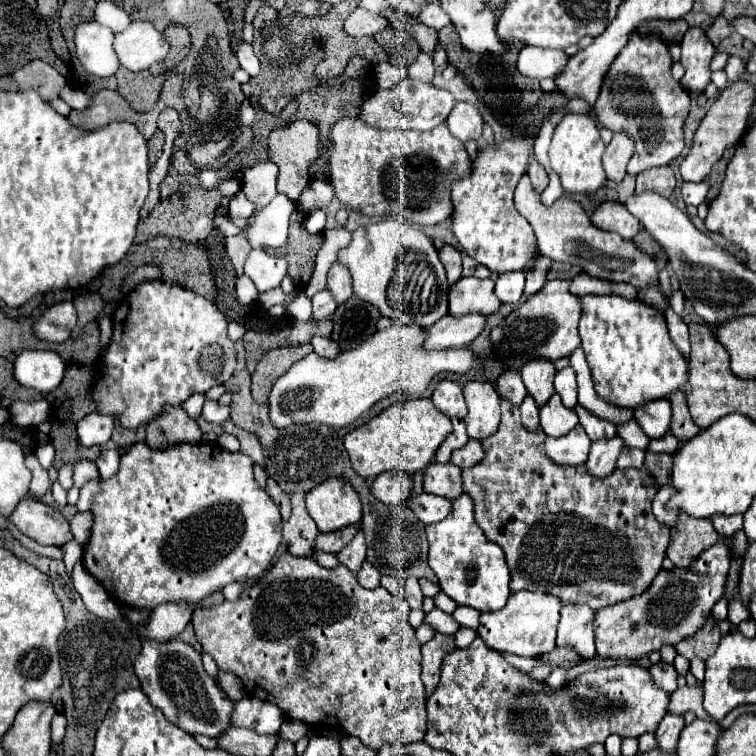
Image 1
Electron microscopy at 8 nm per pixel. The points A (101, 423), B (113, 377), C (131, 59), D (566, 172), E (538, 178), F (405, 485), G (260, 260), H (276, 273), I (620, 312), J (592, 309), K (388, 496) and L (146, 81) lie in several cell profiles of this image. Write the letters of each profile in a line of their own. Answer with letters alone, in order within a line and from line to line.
A
B
C
D
E
F K
G H
I J
L

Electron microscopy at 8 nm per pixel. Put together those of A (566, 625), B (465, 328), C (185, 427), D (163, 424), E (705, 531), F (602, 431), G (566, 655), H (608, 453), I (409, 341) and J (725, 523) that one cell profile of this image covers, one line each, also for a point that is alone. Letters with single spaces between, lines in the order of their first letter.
A
B
C D
E
F
G
H
I
J

